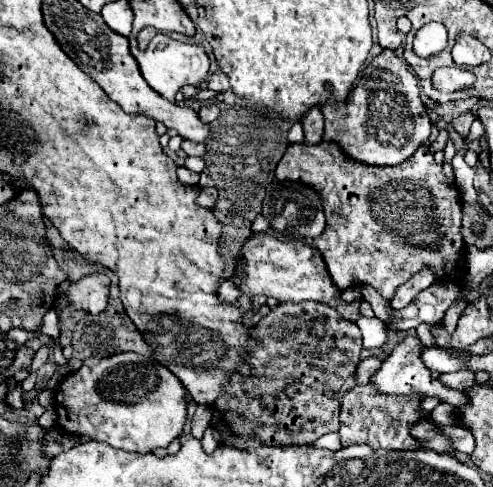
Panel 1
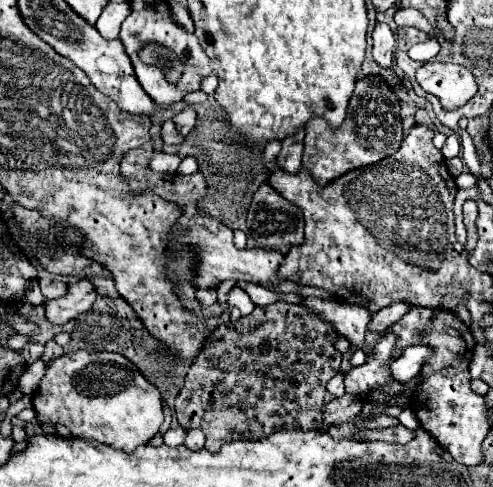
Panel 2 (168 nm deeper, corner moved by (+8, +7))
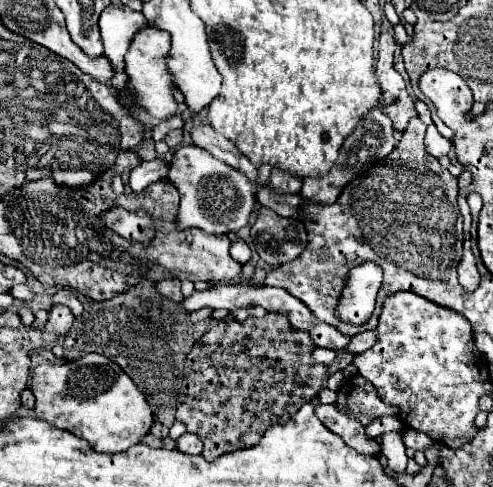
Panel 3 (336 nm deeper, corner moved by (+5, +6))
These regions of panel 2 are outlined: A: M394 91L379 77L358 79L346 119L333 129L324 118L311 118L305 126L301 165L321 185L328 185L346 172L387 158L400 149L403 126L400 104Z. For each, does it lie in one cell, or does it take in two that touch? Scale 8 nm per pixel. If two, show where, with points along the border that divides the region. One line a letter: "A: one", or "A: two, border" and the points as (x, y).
A: one

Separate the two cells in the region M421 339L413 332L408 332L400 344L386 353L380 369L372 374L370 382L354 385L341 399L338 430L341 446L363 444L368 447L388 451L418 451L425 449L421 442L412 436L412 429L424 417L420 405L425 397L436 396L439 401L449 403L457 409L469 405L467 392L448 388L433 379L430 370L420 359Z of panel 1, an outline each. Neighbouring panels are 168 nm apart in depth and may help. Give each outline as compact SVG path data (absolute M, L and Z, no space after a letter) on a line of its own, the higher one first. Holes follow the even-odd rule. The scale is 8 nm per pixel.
M408 332L400 344L396 344L391 352L386 353L380 369L372 374L370 382L377 387L377 391L381 394L424 394L426 397L436 396L439 401L449 403L457 409L467 407L470 402L467 392L448 388L430 375L430 370L424 365L423 359L420 359L423 346L420 340L413 332Z
M372 382L354 385L341 399L338 430L341 446L363 444L368 447L388 451L418 451L425 449L412 436L412 429L424 417L420 405L424 394L389 395L381 394Z

